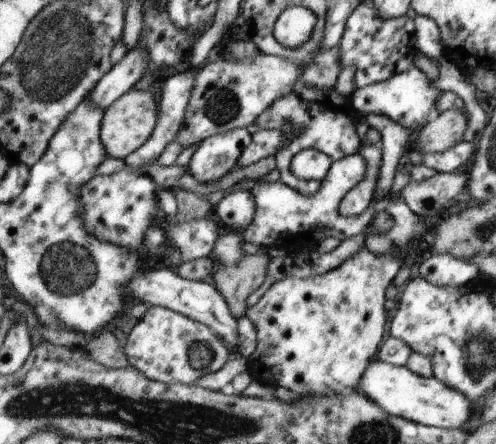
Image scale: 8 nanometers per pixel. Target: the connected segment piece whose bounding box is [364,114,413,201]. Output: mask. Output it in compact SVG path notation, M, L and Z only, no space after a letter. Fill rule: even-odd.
M369 114L369 116L364 116L364 120L369 127L375 128L380 135L381 162L373 198L373 201L377 201L391 190L391 180L393 180L396 171L395 166L405 152L405 144L406 150L408 150L407 141L413 130L403 128L394 120L386 116L379 116L379 114Z

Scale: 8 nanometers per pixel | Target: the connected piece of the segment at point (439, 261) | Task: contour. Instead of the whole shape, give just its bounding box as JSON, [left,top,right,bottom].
[417,254,479,288]

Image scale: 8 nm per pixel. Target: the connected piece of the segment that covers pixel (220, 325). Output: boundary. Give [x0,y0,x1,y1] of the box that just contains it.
[125,268,241,350]

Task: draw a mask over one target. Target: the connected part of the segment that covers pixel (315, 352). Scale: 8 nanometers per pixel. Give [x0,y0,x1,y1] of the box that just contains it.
[245,247,401,397]

